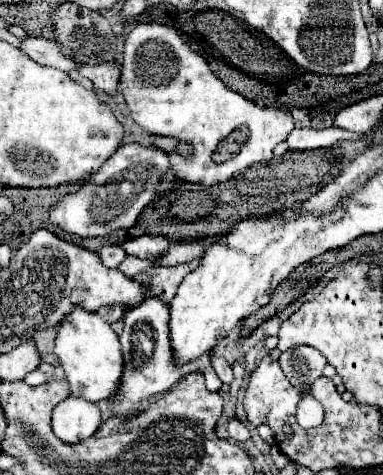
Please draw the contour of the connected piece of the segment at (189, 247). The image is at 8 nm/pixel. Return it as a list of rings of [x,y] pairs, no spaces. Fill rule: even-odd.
[[[191,242],[191,244],[177,244],[177,246],[171,246],[169,252],[155,260],[157,266],[177,266],[177,264],[183,264],[187,260],[193,260],[193,258],[201,258],[205,252],[205,248],[197,242]]]

